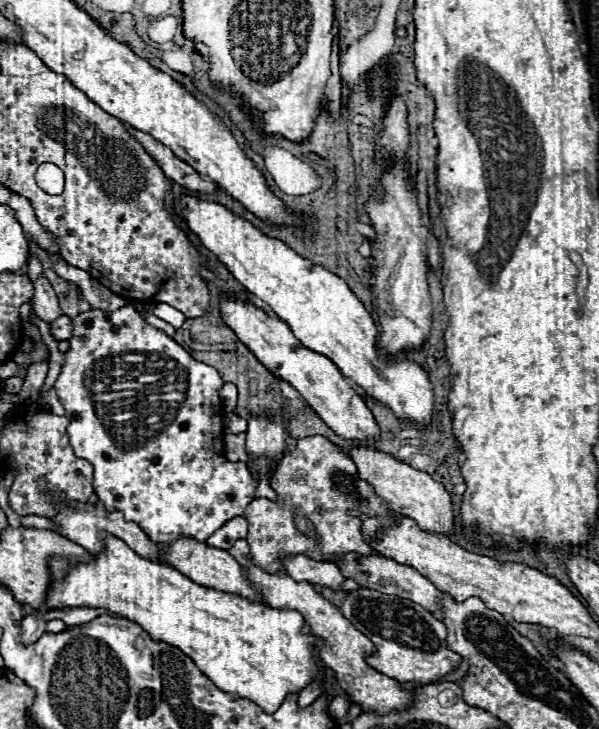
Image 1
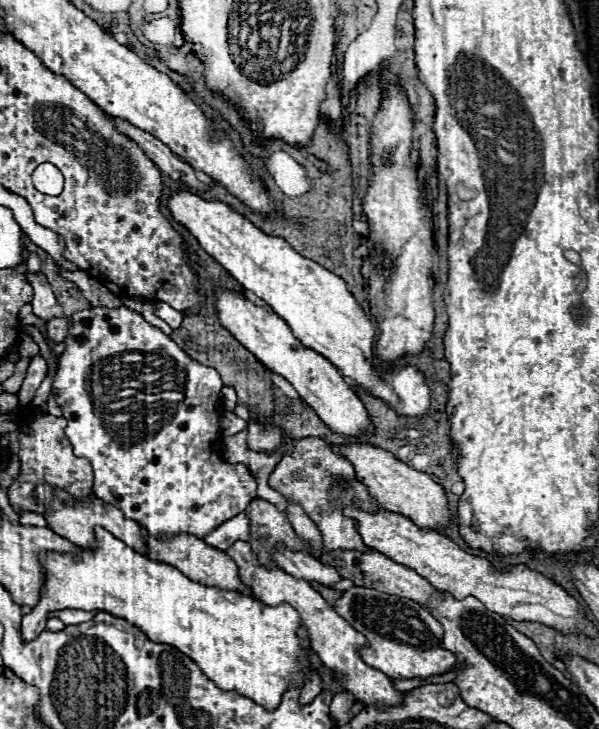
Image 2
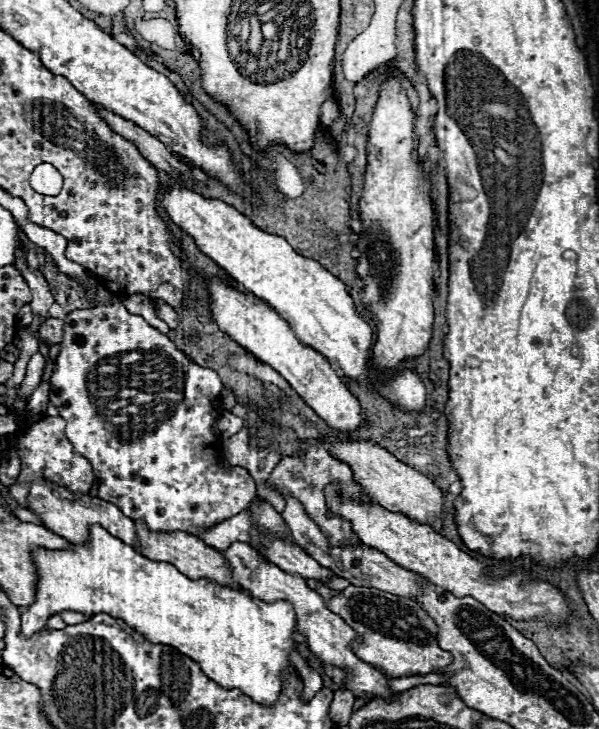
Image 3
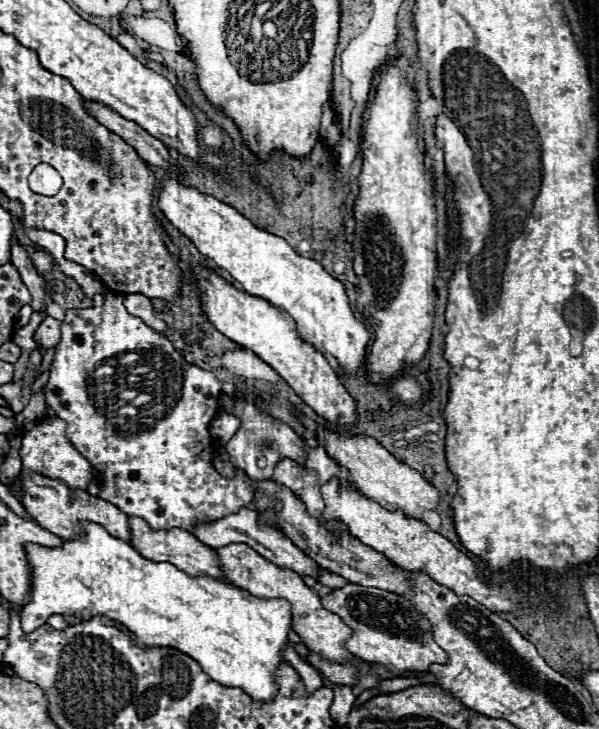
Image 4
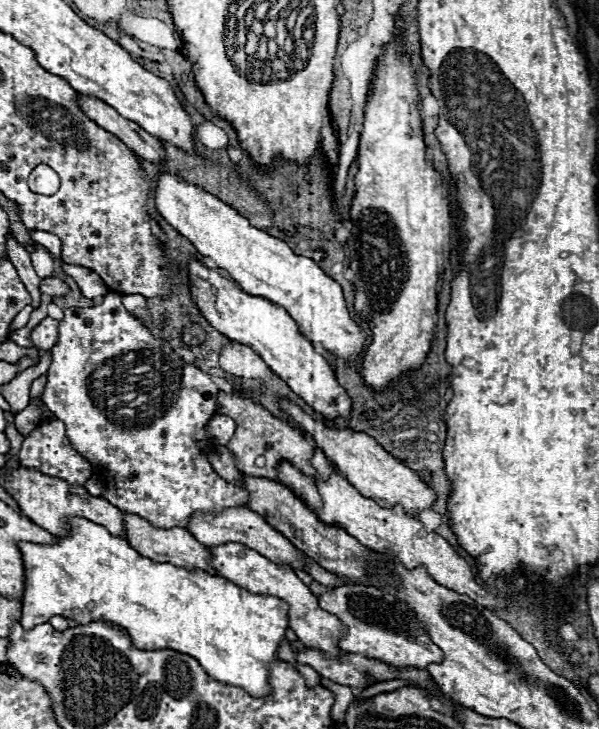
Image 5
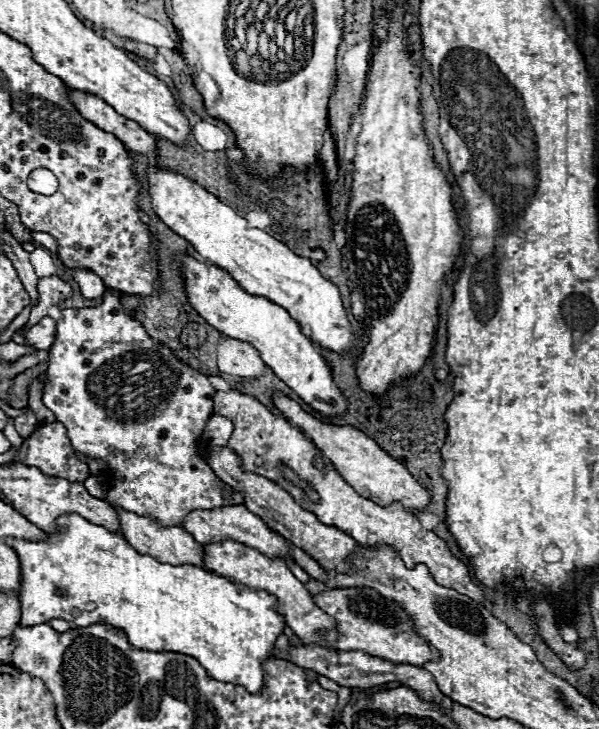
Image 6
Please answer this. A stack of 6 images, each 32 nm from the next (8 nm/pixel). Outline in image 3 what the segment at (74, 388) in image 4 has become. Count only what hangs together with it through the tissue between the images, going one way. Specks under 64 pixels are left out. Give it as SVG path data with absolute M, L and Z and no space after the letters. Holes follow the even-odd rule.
M112 298L112 302L106 304L106 306L94 306L94 308L86 308L86 310L72 310L72 312L68 312L68 316L66 316L64 320L66 320L66 324L64 324L64 338L62 338L62 342L60 342L60 352L58 352L58 356L56 356L56 360L54 360L54 370L52 370L52 378L50 378L48 400L58 408L60 416L68 422L68 426L66 426L66 436L68 436L68 440L74 444L74 450L76 450L80 456L88 458L90 464L94 466L94 474L96 474L96 482L94 482L94 484L96 484L96 490L98 490L98 498L116 504L116 506L118 506L126 516L130 516L130 518L140 518L140 520L144 520L152 532L174 532L174 530L182 530L182 532L196 534L196 536L198 536L202 530L206 530L206 528L218 524L220 520L224 520L224 518L228 518L228 516L234 516L234 514L246 510L246 508L254 502L254 498L256 498L256 482L254 482L254 480L250 478L250 474L248 474L244 468L240 468L240 466L232 466L232 468L226 472L224 468L218 466L218 458L216 458L220 446L218 446L218 440L216 440L218 436L214 434L214 422L216 422L216 418L220 416L220 410L222 410L222 404L220 404L222 382L220 382L218 374L216 374L214 370L210 370L210 368L202 368L202 366L190 362L190 360L174 346L174 342L172 342L166 334L162 334L162 332L158 332L156 328L148 326L140 316L130 314L130 312L124 308L122 298ZM128 352L140 352L144 358L150 358L150 360L140 362L140 364L152 366L152 372L148 372L148 376L144 376L142 372L140 372L140 374L134 374L134 372L136 372L134 366L130 366L130 368L124 368L124 366L122 366L122 370L112 370L112 366L114 366L114 364L112 364L114 356L122 356L122 354L128 354ZM98 364L100 364L100 378L88 378L88 376L92 376L92 372L96 370Z

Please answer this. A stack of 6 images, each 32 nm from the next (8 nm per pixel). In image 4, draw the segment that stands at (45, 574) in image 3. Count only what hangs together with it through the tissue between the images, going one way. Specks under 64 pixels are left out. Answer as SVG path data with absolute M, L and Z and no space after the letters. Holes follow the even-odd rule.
M82 522L82 534L64 540L58 548L38 548L38 544L30 544L26 558L30 560L30 572L34 572L34 584L30 584L30 600L20 612L24 632L46 624L52 614L72 614L80 622L88 622L94 616L108 616L124 624L138 646L176 648L194 658L202 670L222 686L242 688L254 700L266 702L274 698L274 670L284 662L280 652L288 644L288 632L292 630L292 614L286 600L264 600L230 582L210 576L188 576L168 562L152 562L140 556L128 542L110 536L104 526L94 522Z

